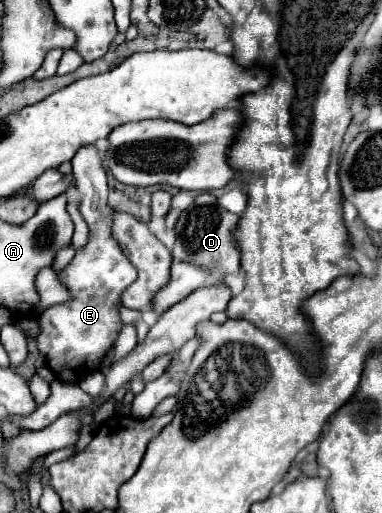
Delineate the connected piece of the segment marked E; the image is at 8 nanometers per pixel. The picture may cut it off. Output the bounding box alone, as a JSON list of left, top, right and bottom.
[35,146,137,382]

